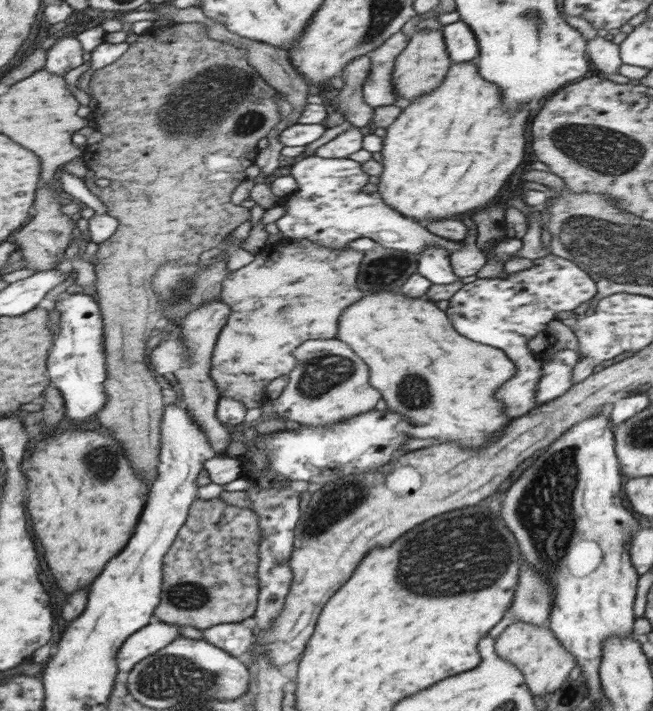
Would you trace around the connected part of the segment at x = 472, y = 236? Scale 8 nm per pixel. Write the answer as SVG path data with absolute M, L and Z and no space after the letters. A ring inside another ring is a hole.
M464 218L464 224L468 228L468 236L464 238L462 250L454 252L450 256L450 262L456 276L474 276L480 268L485 266L487 258L477 247L477 226L470 218Z

